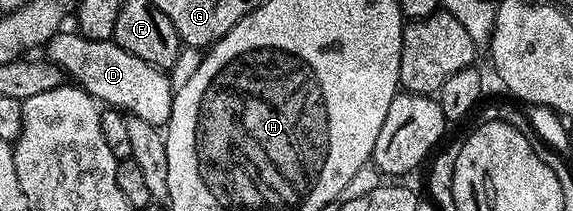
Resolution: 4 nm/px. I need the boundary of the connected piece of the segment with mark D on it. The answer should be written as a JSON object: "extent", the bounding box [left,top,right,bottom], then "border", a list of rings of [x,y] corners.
{"extent":[47,31,175,127],"border":[[[59,31],[48,41],[47,57],[65,72],[66,78],[76,82],[98,103],[104,103],[125,115],[138,117],[158,127],[168,125],[175,90],[166,70],[137,58],[114,40],[96,41],[82,37],[77,31],[65,32]]]}

